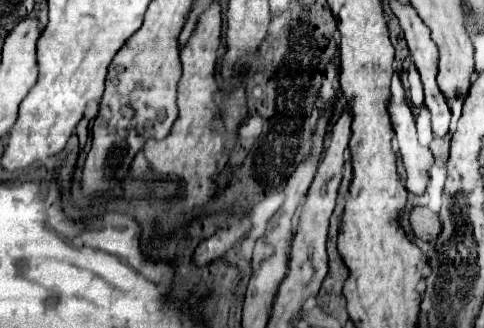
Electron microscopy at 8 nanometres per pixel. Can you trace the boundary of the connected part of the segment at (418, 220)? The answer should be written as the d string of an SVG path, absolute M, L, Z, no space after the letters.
M416 207L412 211L410 223L412 223L414 235L418 235L422 241L434 241L442 231L440 217L436 213L432 213L430 209L426 209L426 207Z

